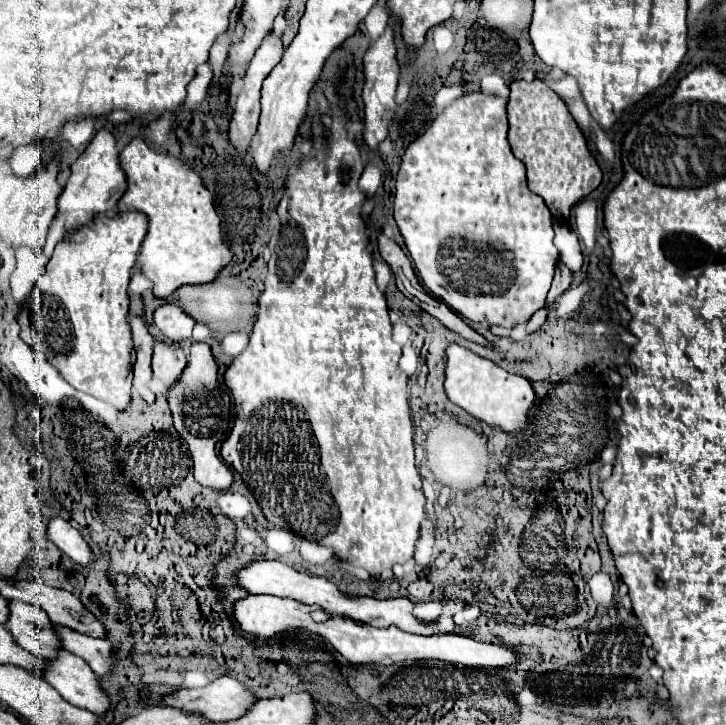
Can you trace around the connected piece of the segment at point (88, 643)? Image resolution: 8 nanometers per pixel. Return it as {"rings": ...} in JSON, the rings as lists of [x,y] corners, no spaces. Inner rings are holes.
{"rings":[[[55,626],[55,634],[59,636],[61,646],[73,652],[75,656],[81,656],[97,676],[105,676],[111,672],[113,646],[107,638],[95,638],[89,634],[81,634],[77,630],[69,630],[67,626]]]}

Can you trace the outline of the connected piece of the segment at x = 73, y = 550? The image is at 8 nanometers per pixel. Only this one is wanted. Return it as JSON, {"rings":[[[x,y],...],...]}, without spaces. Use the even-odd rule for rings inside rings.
{"rings":[[[55,516],[47,522],[47,538],[69,558],[73,558],[77,564],[87,566],[93,556],[89,550],[89,544],[81,538],[81,534],[63,518]]]}

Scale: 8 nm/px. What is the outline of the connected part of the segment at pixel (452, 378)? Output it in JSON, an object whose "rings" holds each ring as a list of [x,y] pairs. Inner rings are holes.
{"rings":[[[449,344],[445,350],[445,392],[447,398],[463,408],[467,414],[485,422],[491,428],[501,428],[507,434],[523,432],[529,424],[529,412],[537,404],[537,392],[533,384],[517,374],[509,374],[495,362],[481,358],[461,344]]]}

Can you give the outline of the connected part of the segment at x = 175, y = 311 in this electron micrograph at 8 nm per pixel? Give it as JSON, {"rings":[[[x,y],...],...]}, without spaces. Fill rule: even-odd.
{"rings":[[[163,304],[153,314],[155,328],[173,344],[179,344],[183,340],[191,338],[191,330],[195,326],[193,318],[189,318],[179,306],[175,304]]]}

